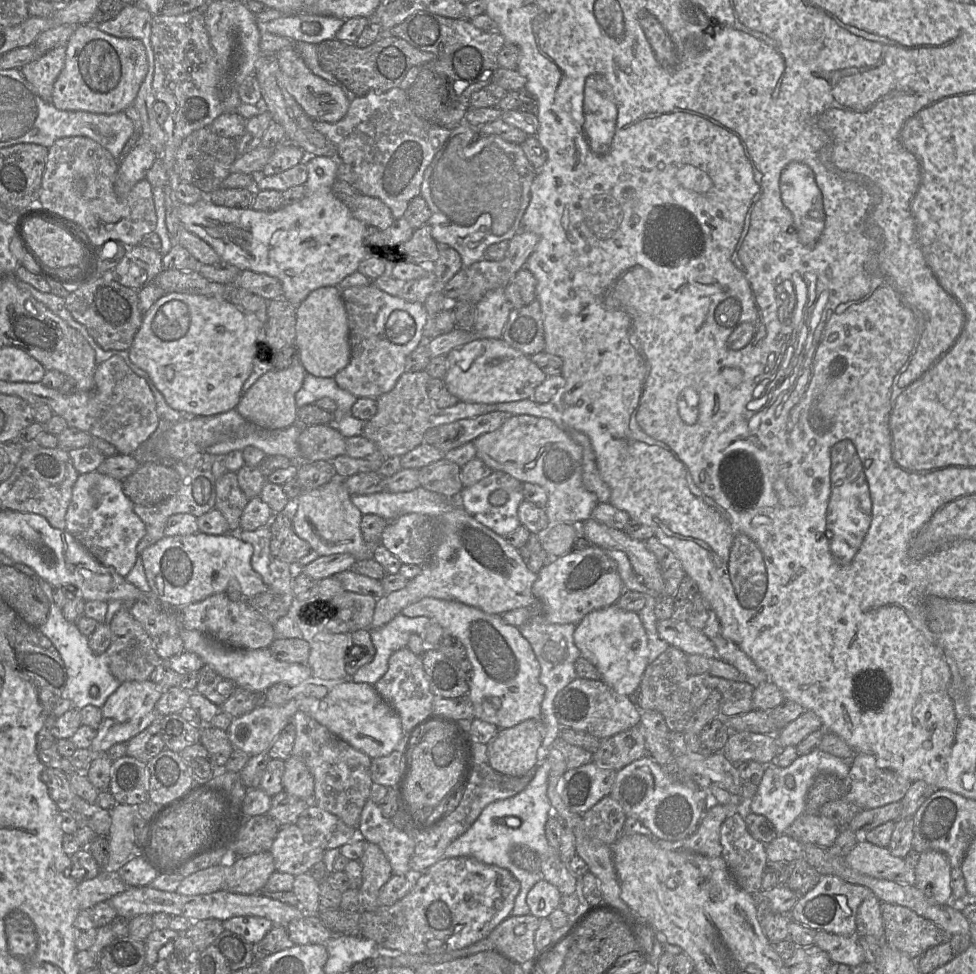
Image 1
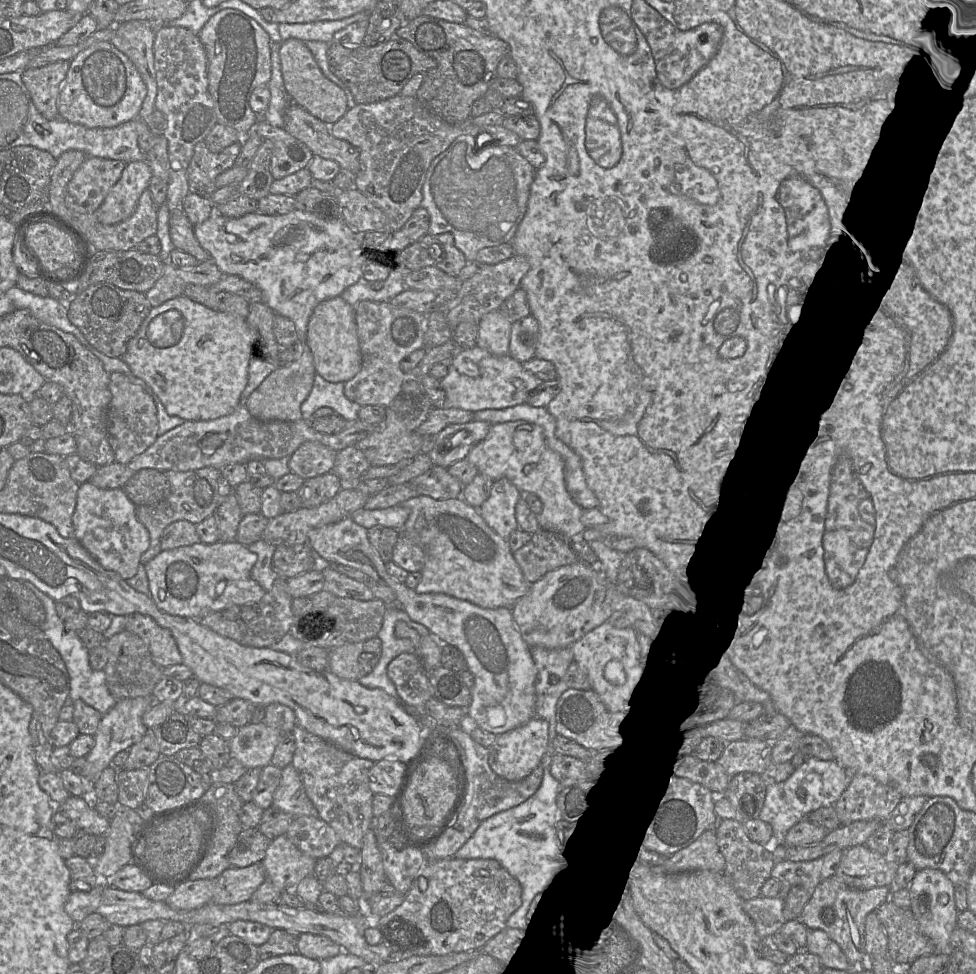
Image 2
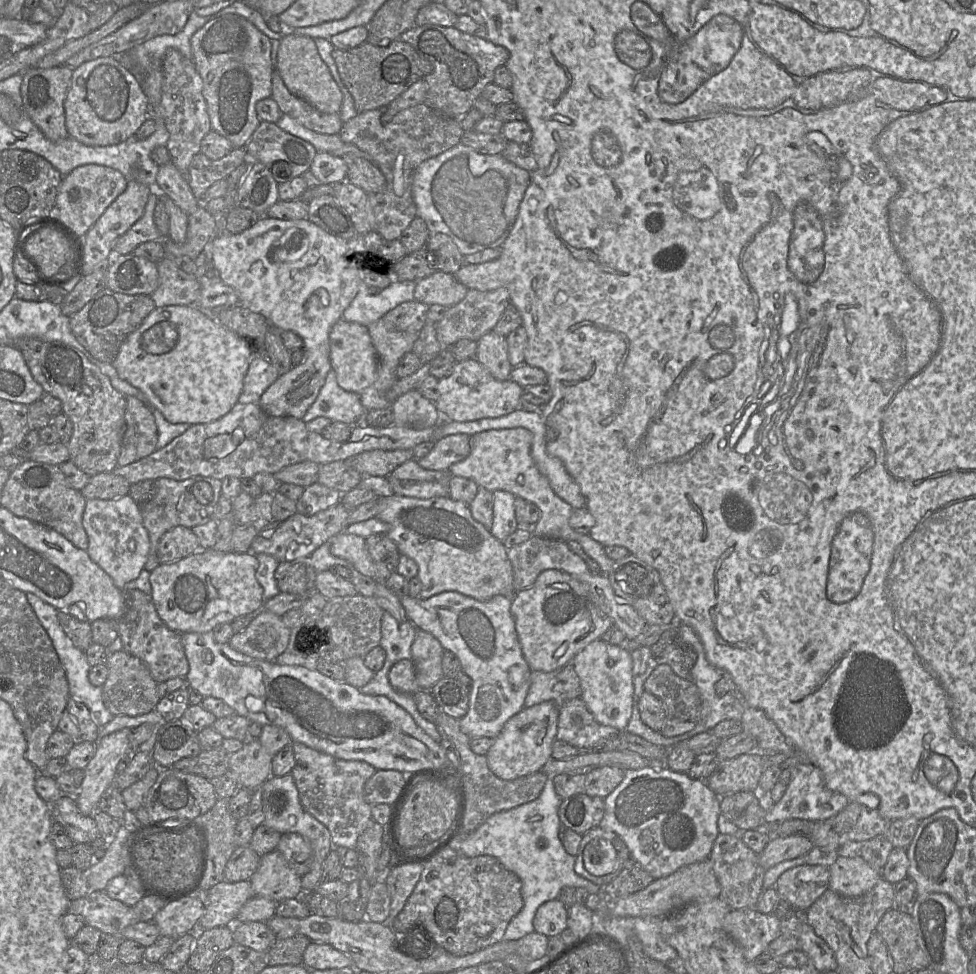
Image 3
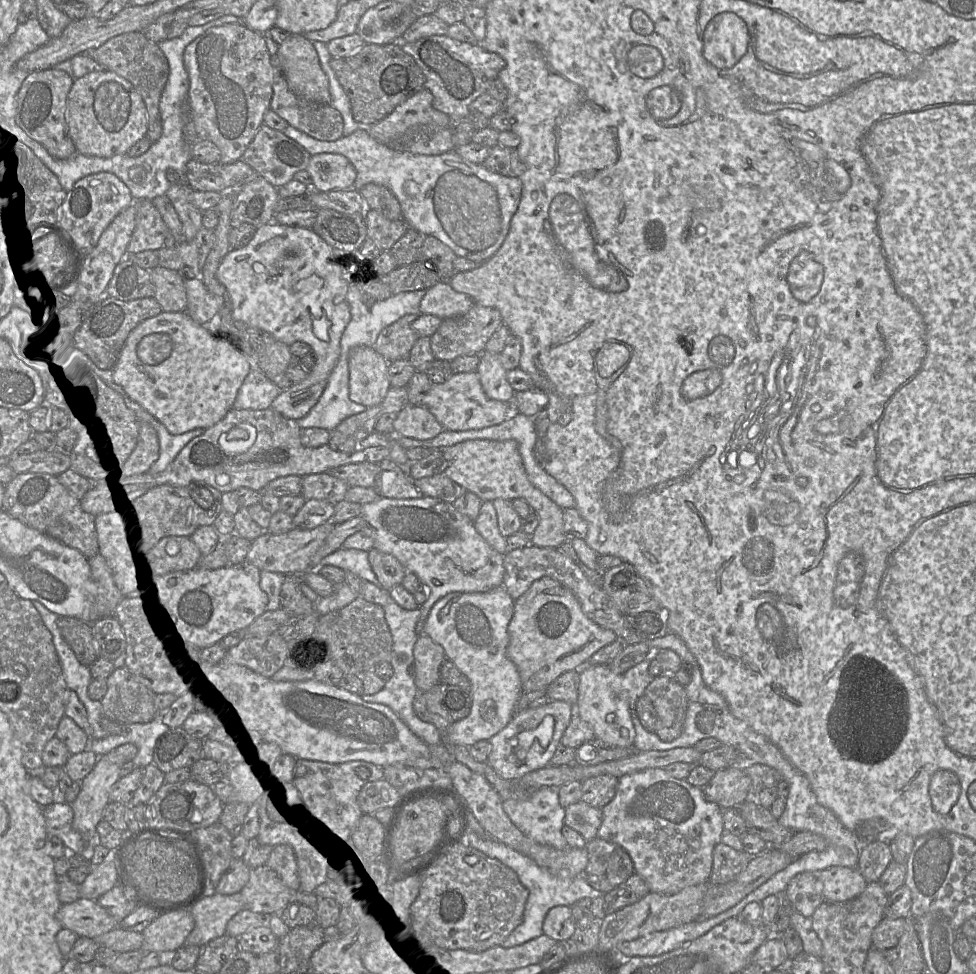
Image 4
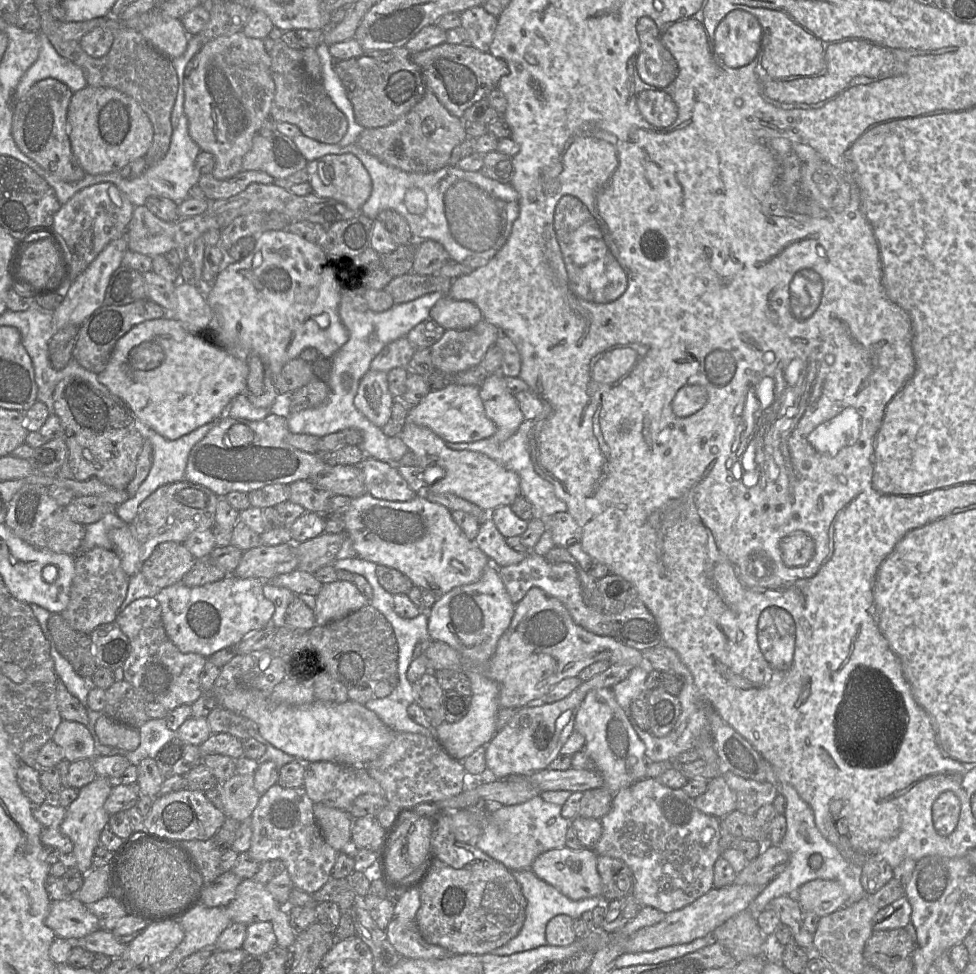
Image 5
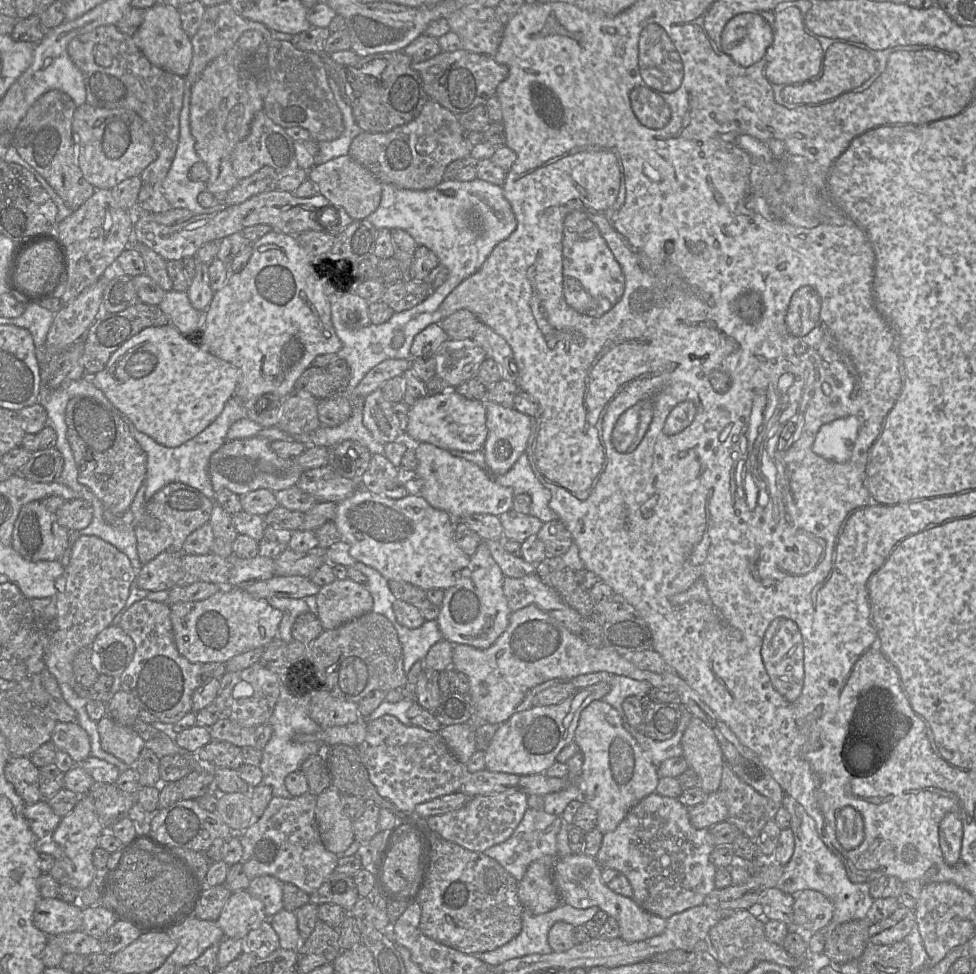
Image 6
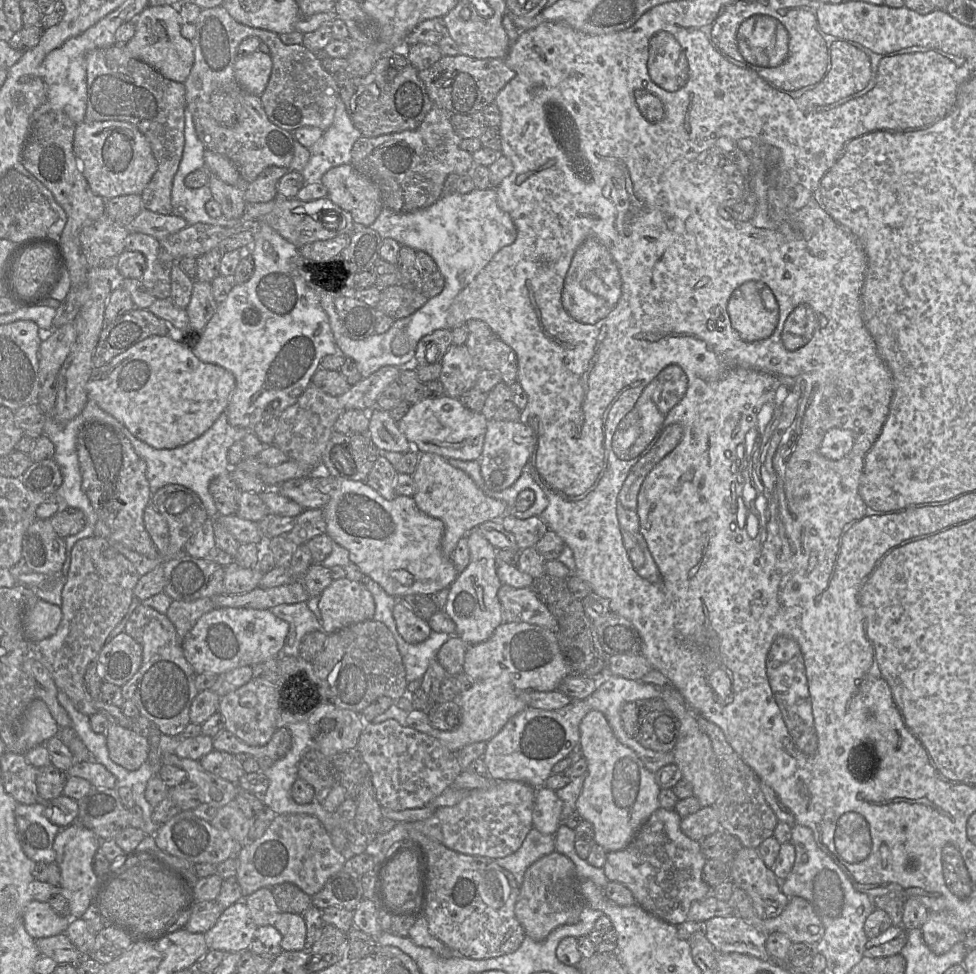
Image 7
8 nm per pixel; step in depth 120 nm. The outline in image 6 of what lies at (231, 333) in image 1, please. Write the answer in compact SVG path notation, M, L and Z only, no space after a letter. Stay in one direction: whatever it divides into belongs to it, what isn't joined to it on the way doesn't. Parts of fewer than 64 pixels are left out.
M169 323L165 326L147 327L143 329L111 355L106 367L102 371L95 375L86 376L90 378L93 385L101 390L110 402L120 410L139 431L148 435L163 446L174 448L182 445L201 433L221 414L227 401L235 395L239 381L239 369L233 364L214 356L203 347L199 348L194 346L189 342L187 335L185 336L181 334L177 328Z

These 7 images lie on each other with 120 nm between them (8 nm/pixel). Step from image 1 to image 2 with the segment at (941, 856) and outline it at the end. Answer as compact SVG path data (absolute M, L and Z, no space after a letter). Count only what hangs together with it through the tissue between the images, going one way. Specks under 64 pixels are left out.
M924 868L917 871L910 887L910 910L918 921L921 932L932 942L935 953L950 955L953 951L951 934L957 926L959 911L955 904L955 885L940 870Z

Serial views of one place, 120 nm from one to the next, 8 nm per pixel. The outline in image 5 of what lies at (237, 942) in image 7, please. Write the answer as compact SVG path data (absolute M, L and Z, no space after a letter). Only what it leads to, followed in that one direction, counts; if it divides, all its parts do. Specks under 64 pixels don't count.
M254 878L240 882L234 898L226 907L232 922L246 926L271 922L282 908L266 887Z

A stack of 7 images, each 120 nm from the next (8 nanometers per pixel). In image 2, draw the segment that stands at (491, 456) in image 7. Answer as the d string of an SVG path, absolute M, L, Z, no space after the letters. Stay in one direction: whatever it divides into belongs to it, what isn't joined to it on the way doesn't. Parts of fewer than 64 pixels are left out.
M499 310L485 314L478 323L477 346L495 356L508 355L511 325Z

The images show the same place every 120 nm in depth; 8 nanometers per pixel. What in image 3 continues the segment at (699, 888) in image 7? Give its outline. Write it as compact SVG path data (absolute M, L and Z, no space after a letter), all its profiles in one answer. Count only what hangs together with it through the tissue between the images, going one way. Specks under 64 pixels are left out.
M665 765L626 770L621 783L604 800L605 813L599 826L618 834L626 843L630 856L654 880L667 877L684 866L709 859L720 833L720 797L708 787L706 781L692 778L685 772L675 772Z

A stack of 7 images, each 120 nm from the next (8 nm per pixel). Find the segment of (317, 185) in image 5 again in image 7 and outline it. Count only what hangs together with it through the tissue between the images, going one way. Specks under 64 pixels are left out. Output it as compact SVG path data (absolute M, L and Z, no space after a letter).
M351 163L331 168L321 183L327 188L327 198L349 212L357 227L371 226L383 209L377 186Z

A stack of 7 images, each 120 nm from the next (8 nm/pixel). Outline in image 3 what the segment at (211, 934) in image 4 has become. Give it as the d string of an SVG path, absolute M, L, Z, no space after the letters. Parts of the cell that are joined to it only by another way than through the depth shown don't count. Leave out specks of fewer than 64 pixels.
M222 880L215 884L204 893L205 912L198 930L234 925L237 913L252 897L254 893L249 880L233 883Z

